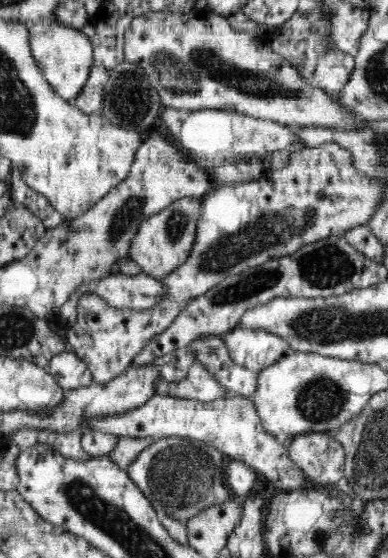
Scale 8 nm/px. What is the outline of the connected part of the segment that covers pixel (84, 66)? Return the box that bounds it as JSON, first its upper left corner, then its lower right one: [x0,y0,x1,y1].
[29,20,93,103]

